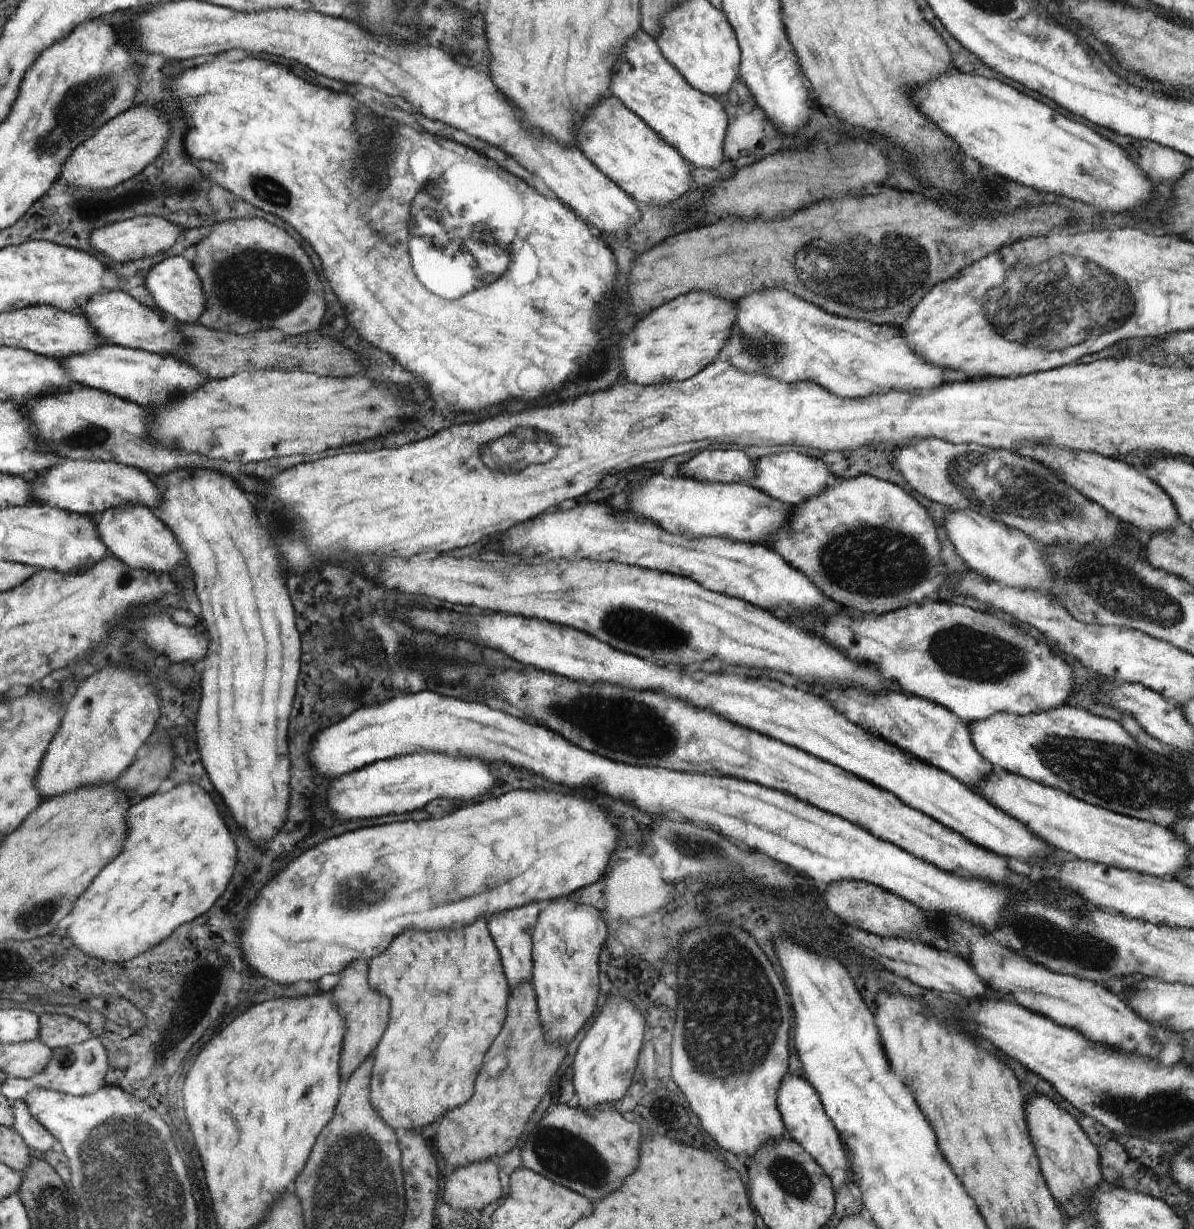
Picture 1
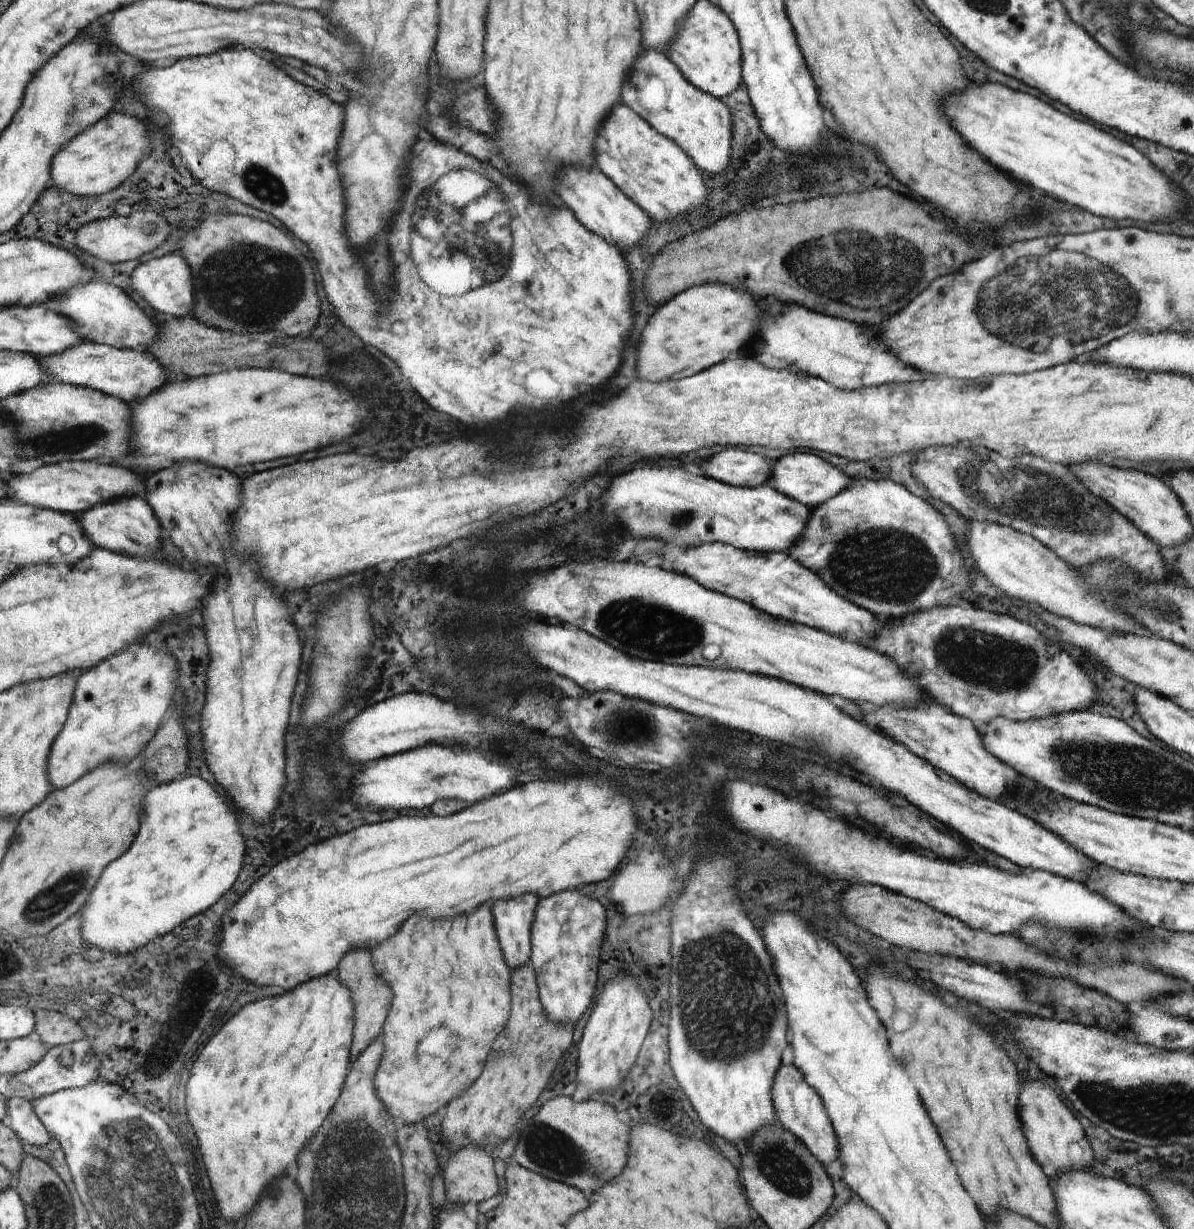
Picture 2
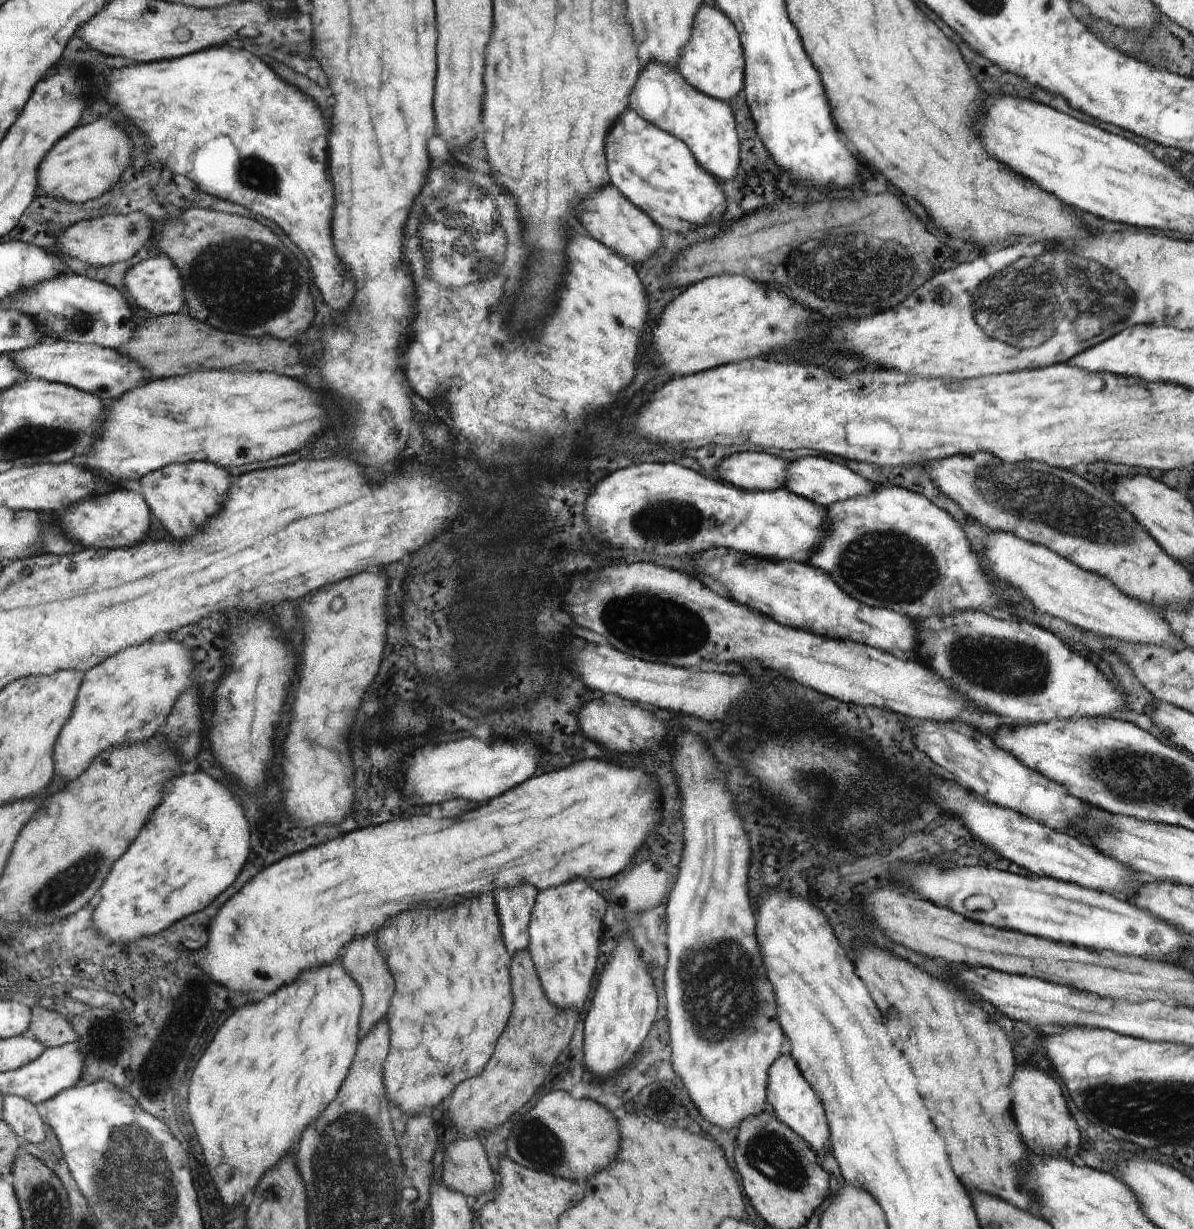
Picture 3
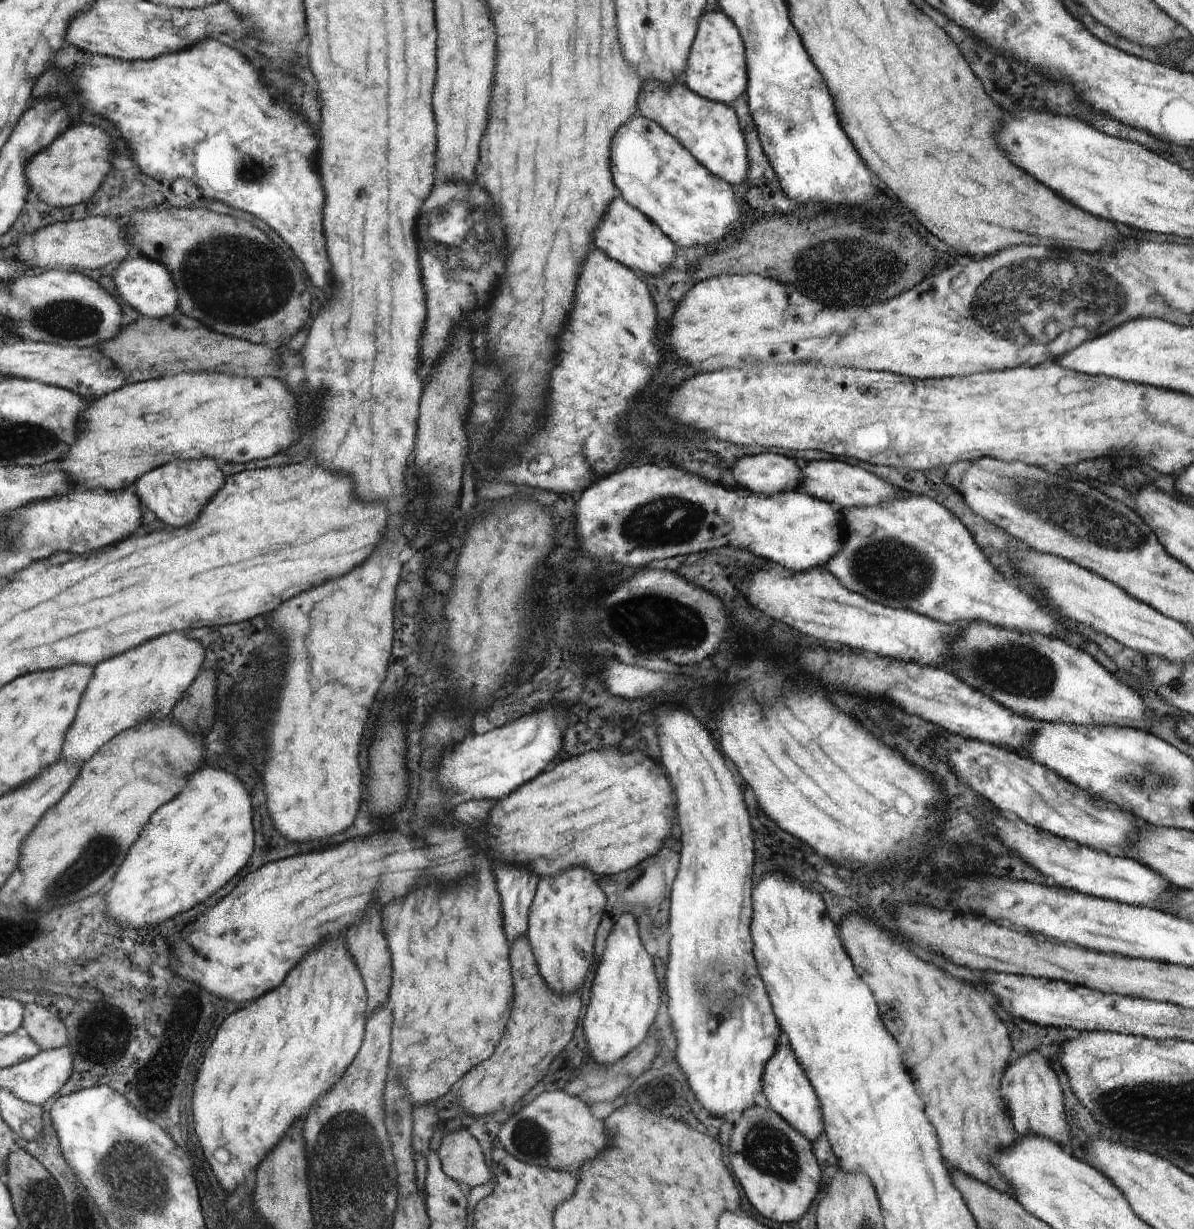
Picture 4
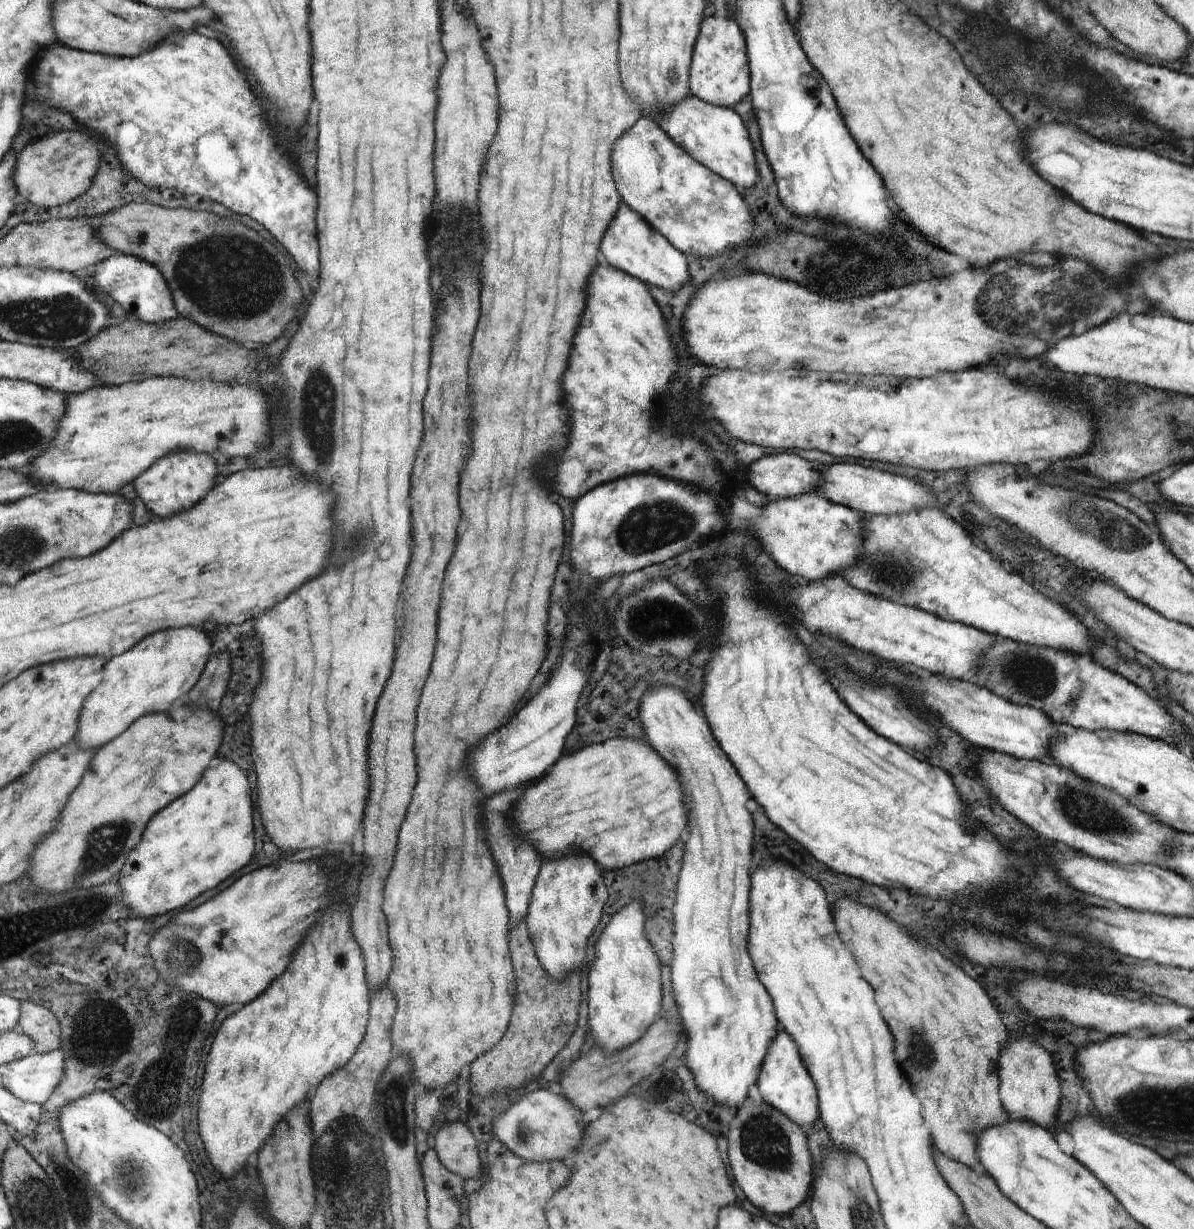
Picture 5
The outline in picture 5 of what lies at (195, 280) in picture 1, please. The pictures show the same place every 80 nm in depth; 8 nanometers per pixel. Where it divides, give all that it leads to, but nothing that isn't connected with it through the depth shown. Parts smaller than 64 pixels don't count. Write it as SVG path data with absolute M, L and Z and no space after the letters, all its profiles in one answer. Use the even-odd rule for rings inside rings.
M120 253L100 263L95 278L102 290L119 302L135 320L156 324L179 316L173 291L157 265Z

